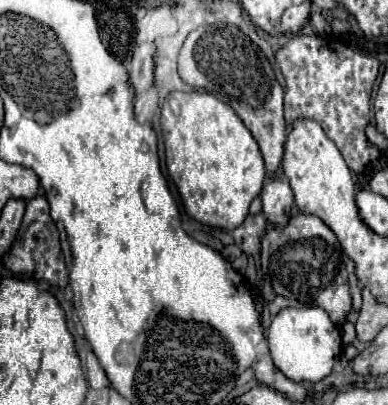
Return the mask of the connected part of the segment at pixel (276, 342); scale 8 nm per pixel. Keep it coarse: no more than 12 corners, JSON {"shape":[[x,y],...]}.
{"shape":[[283,308],[267,340],[293,382],[327,378],[341,330],[321,308]]}

